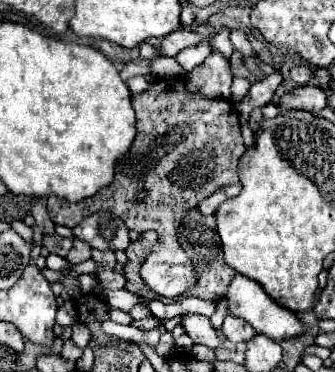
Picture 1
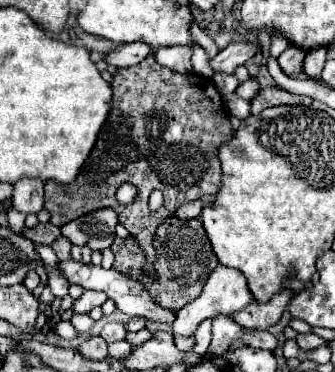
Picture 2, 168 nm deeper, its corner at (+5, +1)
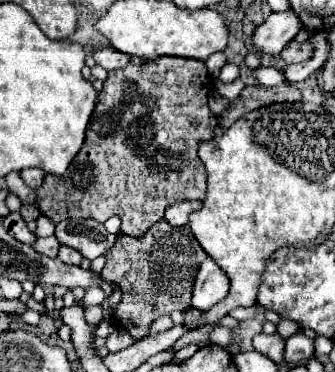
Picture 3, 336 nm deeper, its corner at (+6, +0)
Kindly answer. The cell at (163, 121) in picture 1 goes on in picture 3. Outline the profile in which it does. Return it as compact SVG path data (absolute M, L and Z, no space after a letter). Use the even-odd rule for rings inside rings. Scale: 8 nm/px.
M160 55L160 59L136 59L132 57L124 69L114 69L104 81L104 89L98 93L98 103L92 113L86 141L64 175L46 175L44 183L36 189L38 205L42 213L60 223L64 219L96 219L106 221L112 215L122 219L122 233L140 237L152 227L168 205L200 199L206 195L206 171L198 157L200 141L212 139L218 127L218 119L208 107L208 97L214 89L204 61L176 59Z

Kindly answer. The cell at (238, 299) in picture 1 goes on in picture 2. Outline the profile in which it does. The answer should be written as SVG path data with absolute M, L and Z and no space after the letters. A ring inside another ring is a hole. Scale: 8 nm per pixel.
M217 266L207 282L203 284L203 290L201 290L201 296L197 300L193 300L189 306L183 306L179 312L177 312L177 322L173 325L173 335L181 336L193 336L197 326L205 320L205 318L215 318L219 314L233 314L237 310L241 310L243 306L251 304L253 302L253 296L249 296L249 288L247 288L247 282L245 282L245 276L239 272L239 270L233 270L233 268L225 268L225 266Z

